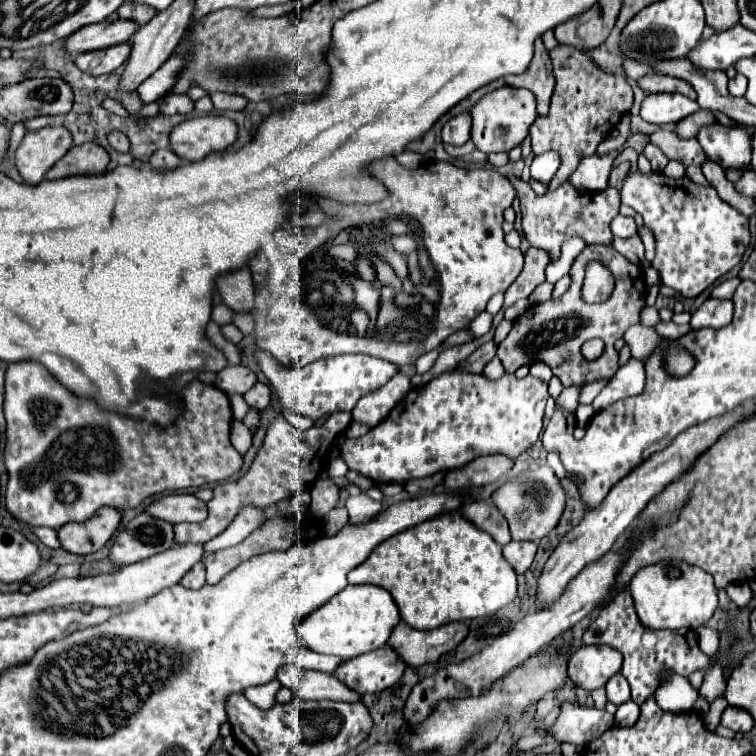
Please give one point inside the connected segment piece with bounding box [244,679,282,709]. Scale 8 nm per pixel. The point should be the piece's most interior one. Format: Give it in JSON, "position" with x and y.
{"position":[262,695]}

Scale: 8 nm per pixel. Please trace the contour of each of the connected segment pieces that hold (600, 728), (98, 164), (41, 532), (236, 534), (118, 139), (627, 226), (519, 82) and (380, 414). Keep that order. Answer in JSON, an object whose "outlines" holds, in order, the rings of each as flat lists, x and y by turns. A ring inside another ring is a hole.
{"outlines":[[[564,701,560,705,560,713,556,721,548,727,550,739,560,743,574,743,574,745,588,745,594,737,600,737,606,729,614,725,614,717,610,713,598,709,584,709,576,701]],[[98,143,74,145,52,169,48,169,46,179,62,179,70,175,84,173,104,173,108,167,108,153]],[[28,525,28,527,30,527,30,531,32,531,44,545,48,545,48,547,52,547,52,549,58,549,58,547,60,547,54,529,48,529,48,527,32,527,32,525]],[[246,505,246,509,240,509,238,517,234,517,234,521,228,525,228,529,224,533,214,537,210,543,204,543,202,559,206,559,210,553,214,553,218,549,232,547,232,545,238,545,240,541,244,541,254,529,258,529,258,525,264,523,264,513,266,513,266,509,248,507,248,505]],[[112,131,108,135,108,141,110,141,110,147,116,149,118,153,128,153,130,149,130,143,128,143,128,137,124,133,118,133,118,131]],[[618,215,618,217,614,217,614,221,612,221,612,233,614,233,614,237,632,237,632,235,636,235,636,231,638,231,638,227,636,227,636,221,634,221,634,217,624,217,624,215]],[[542,39,536,41,534,59,532,59,530,67,526,69,526,73,522,73,522,75,508,75,504,81,510,87,530,89,536,95,536,101,538,101,538,115,546,115,548,113,548,105,550,105,550,97,552,97,556,81,554,81,552,63,550,63,548,51,542,45]],[[398,371,386,385,382,385,382,389,368,393,356,403,356,407,352,409,352,419,368,427,382,423,382,419,388,417,390,409,394,409,394,405,398,405,398,401,402,401,402,397,410,389,412,389,410,377]]]}

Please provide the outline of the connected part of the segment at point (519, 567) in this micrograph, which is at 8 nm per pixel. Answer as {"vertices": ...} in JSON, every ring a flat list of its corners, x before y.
{"vertices":[[510,541,508,545,504,545,504,557,506,561,516,569,516,573,524,573,536,555,536,543,532,541]]}

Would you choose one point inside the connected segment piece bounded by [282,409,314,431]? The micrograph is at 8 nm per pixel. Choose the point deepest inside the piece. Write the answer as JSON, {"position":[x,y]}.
{"position":[301,423]}

